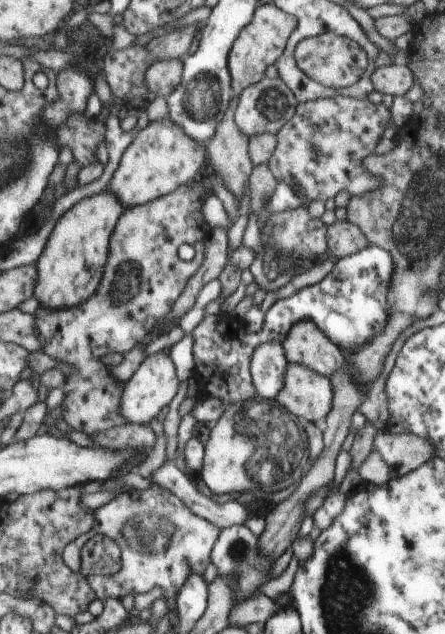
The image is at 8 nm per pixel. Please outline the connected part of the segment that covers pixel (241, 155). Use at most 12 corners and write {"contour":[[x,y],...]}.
{"contour":[[229,101],[206,144],[211,167],[238,199],[253,161]]}

